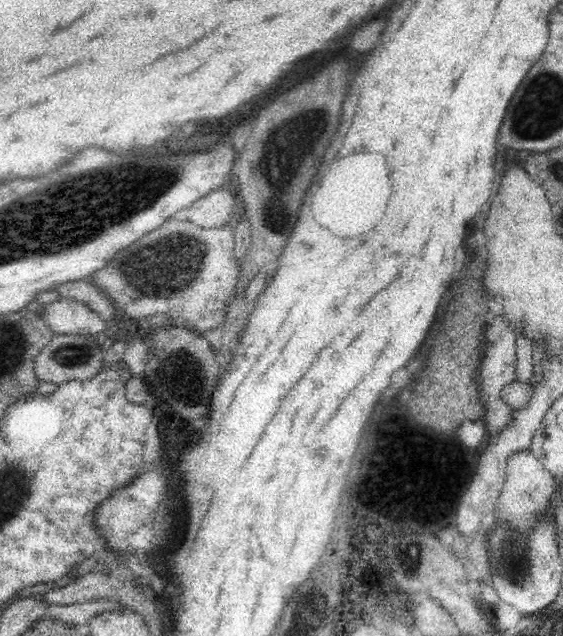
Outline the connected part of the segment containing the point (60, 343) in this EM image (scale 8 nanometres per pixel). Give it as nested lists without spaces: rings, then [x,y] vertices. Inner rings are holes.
[[[54,335],[38,353],[34,361],[34,373],[38,381],[60,385],[72,380],[84,381],[94,377],[103,367],[104,342],[100,338],[79,335]]]

